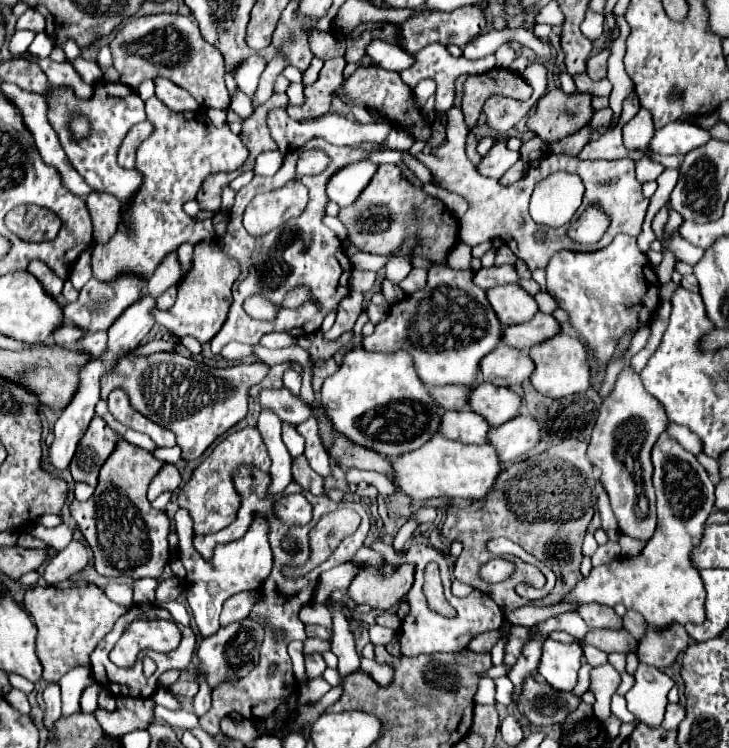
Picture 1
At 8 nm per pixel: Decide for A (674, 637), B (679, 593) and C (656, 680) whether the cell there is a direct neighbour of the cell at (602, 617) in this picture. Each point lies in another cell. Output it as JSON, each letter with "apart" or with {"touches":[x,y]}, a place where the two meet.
{"A":"apart","B":{"touches":[597,604]},"C":"apart"}

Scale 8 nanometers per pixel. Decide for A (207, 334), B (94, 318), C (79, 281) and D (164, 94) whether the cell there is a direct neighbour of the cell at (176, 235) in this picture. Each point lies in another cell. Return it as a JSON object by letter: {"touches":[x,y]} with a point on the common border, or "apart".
{"A":{"touches":[204,240]},"B":{"touches":[119,276]},"C":{"touches":[90,266]},"D":{"touches":[173,109]}}

